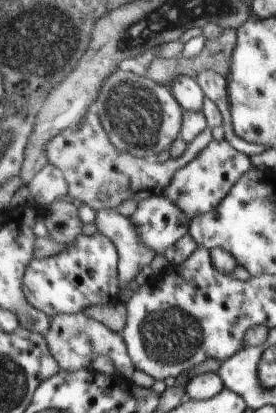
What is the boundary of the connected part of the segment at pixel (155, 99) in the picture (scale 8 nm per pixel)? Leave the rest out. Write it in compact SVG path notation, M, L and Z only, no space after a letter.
M111 71L96 95L92 106L98 121L117 153L127 153L132 157L147 159L147 155L157 155L171 145L180 133L181 107L169 95L167 88L153 82L145 75Z

